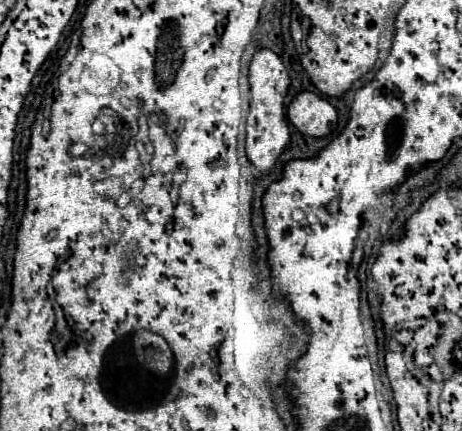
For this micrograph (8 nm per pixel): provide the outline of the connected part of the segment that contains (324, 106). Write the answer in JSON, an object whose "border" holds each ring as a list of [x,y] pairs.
{"border":[[[299,93],[289,109],[287,109],[289,121],[309,137],[325,137],[329,135],[337,125],[337,111],[329,101],[315,93]]]}

